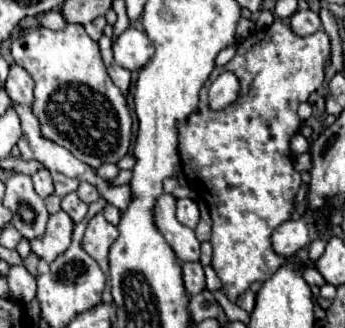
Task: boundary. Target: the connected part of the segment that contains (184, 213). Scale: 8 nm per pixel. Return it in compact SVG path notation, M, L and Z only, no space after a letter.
M183 198L183 200L177 200L177 220L189 228L195 228L197 222L199 222L199 208L193 200L189 198Z

